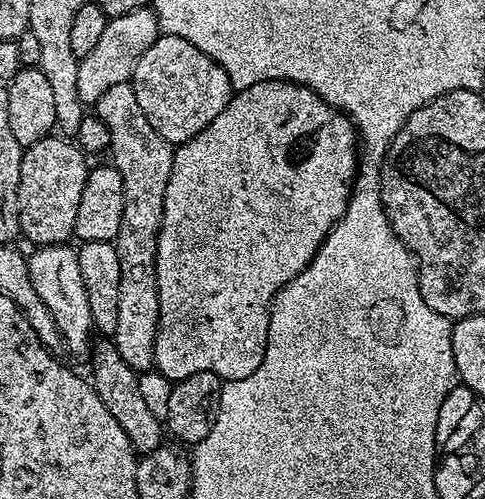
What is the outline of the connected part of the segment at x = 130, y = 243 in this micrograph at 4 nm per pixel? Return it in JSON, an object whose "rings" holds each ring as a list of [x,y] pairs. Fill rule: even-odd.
{"rings":[[[130,83],[109,86],[105,94],[95,101],[93,105],[94,115],[109,126],[111,135],[111,147],[109,156],[112,156],[113,166],[121,174],[123,179],[123,213],[121,214],[121,226],[119,235],[113,243],[119,251],[119,309],[117,310],[117,326],[113,333],[113,346],[129,367],[136,373],[142,374],[152,367],[155,354],[155,334],[159,327],[159,295],[155,289],[155,238],[159,235],[159,223],[163,217],[163,191],[167,175],[171,169],[173,159],[172,145],[162,140],[151,127],[147,125],[145,114],[137,106],[137,100],[133,94]]]}

